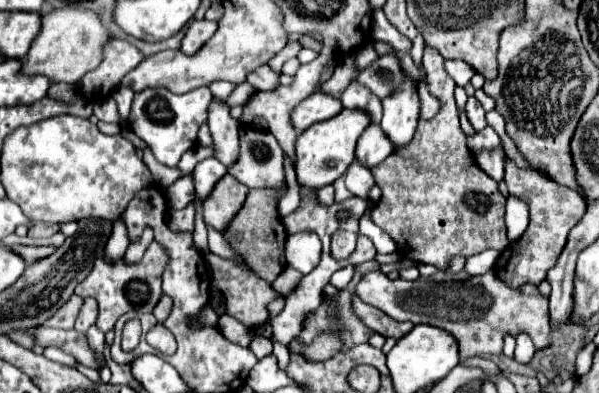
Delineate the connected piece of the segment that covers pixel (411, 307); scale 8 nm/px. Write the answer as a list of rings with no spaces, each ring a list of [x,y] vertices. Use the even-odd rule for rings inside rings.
[[[367,272],[355,286],[355,292],[363,302],[379,308],[393,320],[431,324],[455,334],[461,360],[481,354],[501,354],[505,336],[517,338],[519,334],[527,334],[537,350],[551,344],[549,298],[535,284],[507,288],[493,272],[469,276],[461,282],[433,282],[425,278],[407,282],[401,278],[389,280],[381,272]]]

